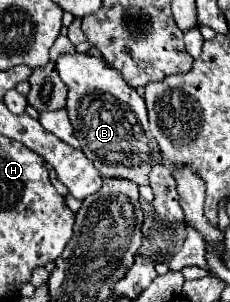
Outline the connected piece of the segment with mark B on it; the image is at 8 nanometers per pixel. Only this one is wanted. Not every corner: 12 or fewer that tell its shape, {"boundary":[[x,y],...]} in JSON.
{"boundary":[[60,54],[68,118],[102,176],[148,184],[144,98],[104,58]]}

